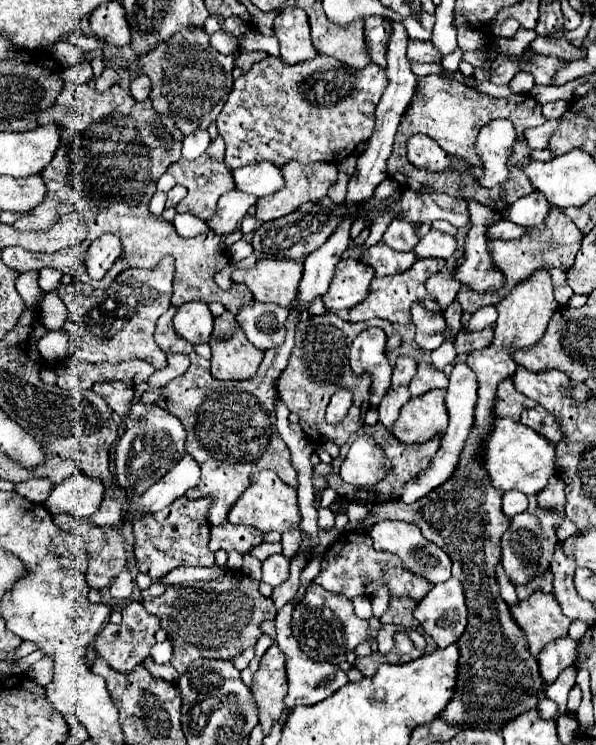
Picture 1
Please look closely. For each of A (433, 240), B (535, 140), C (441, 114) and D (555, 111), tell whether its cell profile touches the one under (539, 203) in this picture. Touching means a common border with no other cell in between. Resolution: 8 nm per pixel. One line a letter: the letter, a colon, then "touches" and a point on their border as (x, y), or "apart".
A: apart
B: apart
C: touches (515, 200)
D: apart

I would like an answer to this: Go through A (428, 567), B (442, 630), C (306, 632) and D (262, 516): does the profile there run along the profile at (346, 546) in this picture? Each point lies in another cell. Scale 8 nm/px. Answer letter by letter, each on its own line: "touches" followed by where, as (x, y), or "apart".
A: touches (397, 558)
B: touches (425, 594)
C: touches (331, 591)
D: apart

